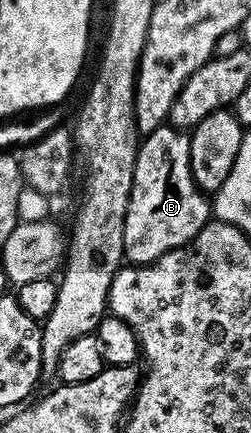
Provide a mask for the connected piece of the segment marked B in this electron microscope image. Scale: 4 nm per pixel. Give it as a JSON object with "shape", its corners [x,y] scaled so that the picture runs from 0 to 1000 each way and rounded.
{"shape":[[[653,284],[566,319],[554,353],[538,363],[530,432],[514,478],[498,497],[494,596],[522,607],[598,607],[657,589],[677,575],[705,575],[769,554],[793,531],[825,517],[849,483],[809,439],[777,427],[761,402],[761,319],[733,300]]]}

